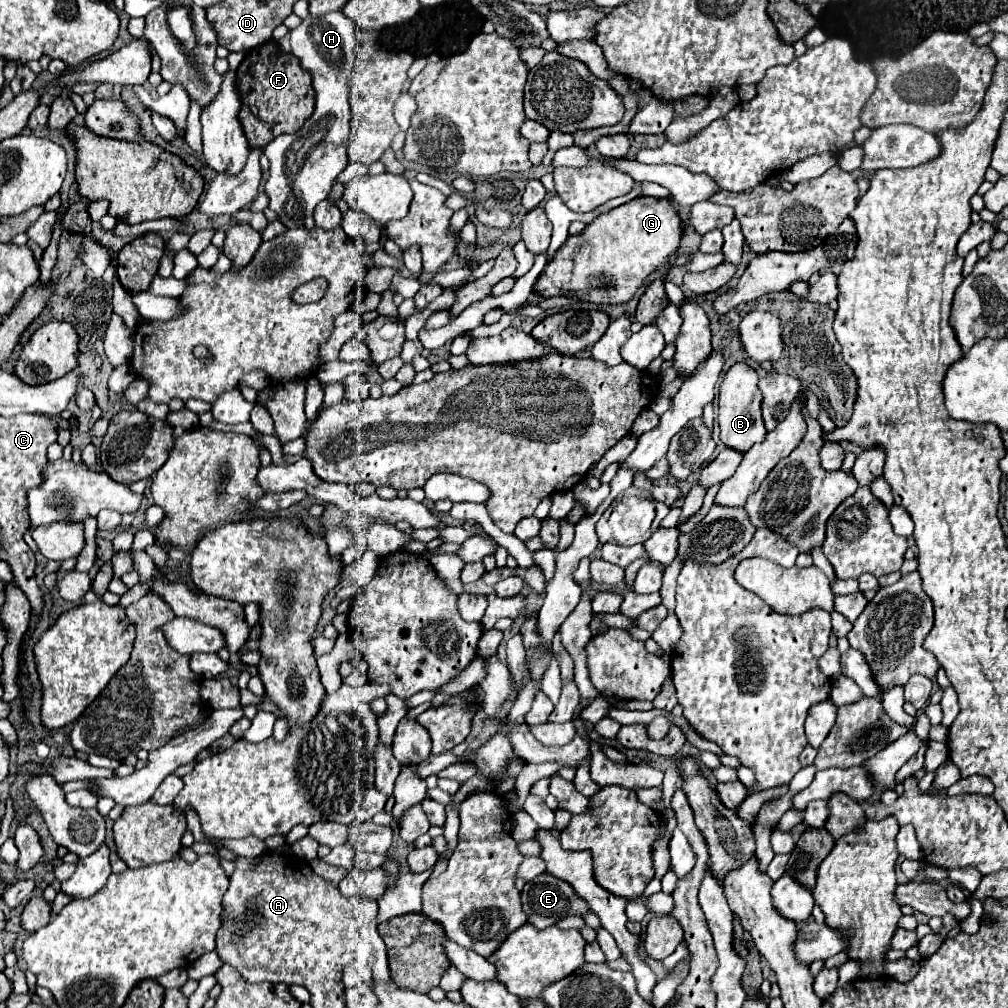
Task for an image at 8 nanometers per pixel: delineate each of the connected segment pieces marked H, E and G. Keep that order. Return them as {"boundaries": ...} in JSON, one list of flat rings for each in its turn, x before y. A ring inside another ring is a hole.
{"boundaries":[[[328,12,322,16,308,16,300,26,290,28,290,52,300,60,300,66,310,72,312,88,316,92,314,114,294,134,276,136,264,154,270,160,270,176,264,186,270,208,278,214,278,220,286,228,304,224,306,214,314,212,316,204,328,198,330,188,338,174,348,164,344,140,350,134,350,106,348,106,348,78,352,76,352,64,356,48,356,24,344,12]],[[542,874,536,878,536,882,528,882,524,886,522,906,528,914,528,922,536,928,552,926,574,910,578,916,588,910,586,902,582,898,576,898,572,886,566,886,564,880,548,874]],[[650,196,634,198,606,214,600,214,580,234,568,236,554,258,548,260,534,292,542,298,572,296,594,304,628,302,642,286,644,278,662,268,668,256,676,252,682,238,680,226,682,222,670,200]]]}

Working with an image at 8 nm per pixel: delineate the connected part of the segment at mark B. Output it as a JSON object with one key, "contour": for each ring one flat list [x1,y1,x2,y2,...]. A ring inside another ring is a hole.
{"contour":[[740,362,734,364,720,386,720,398,718,398,718,426,720,426,720,440,736,450,736,452,748,452,750,446,762,442,766,438,766,428,762,422,762,414,760,414,760,390,756,388,756,382,760,380,760,376,756,374,754,368,750,368,748,364]]}

